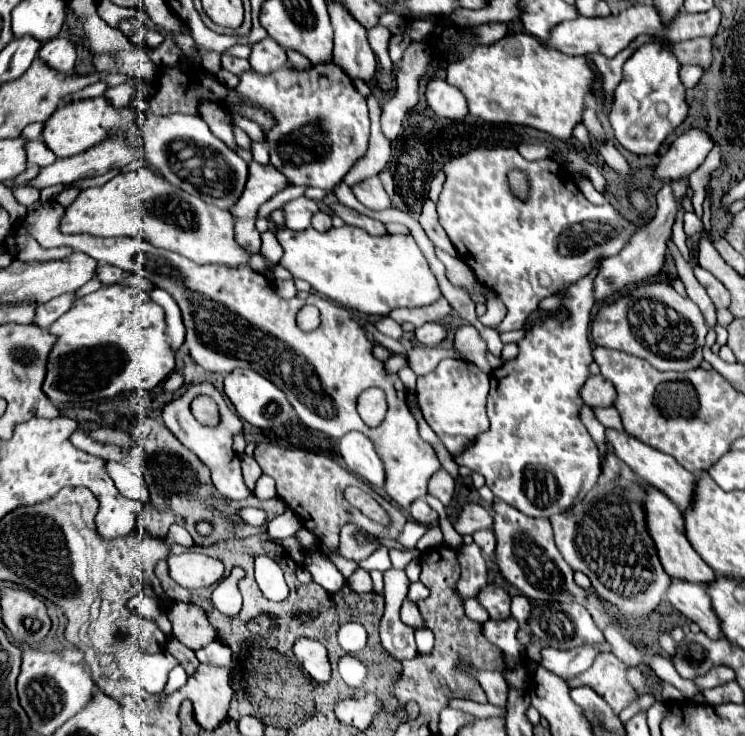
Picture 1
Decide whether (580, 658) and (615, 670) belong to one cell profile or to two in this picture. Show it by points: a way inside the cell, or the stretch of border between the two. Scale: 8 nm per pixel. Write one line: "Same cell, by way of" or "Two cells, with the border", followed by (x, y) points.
Two cells, with the border (568, 682), (582, 675), (587, 669), (590, 669), (599, 653), (611, 652)

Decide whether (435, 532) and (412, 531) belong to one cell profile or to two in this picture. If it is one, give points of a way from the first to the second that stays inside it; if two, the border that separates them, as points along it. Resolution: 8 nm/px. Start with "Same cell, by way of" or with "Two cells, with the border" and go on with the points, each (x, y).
Two cells, with the border (416, 548), (416, 544), (419, 542), (419, 539), (427, 532), (428, 526)

